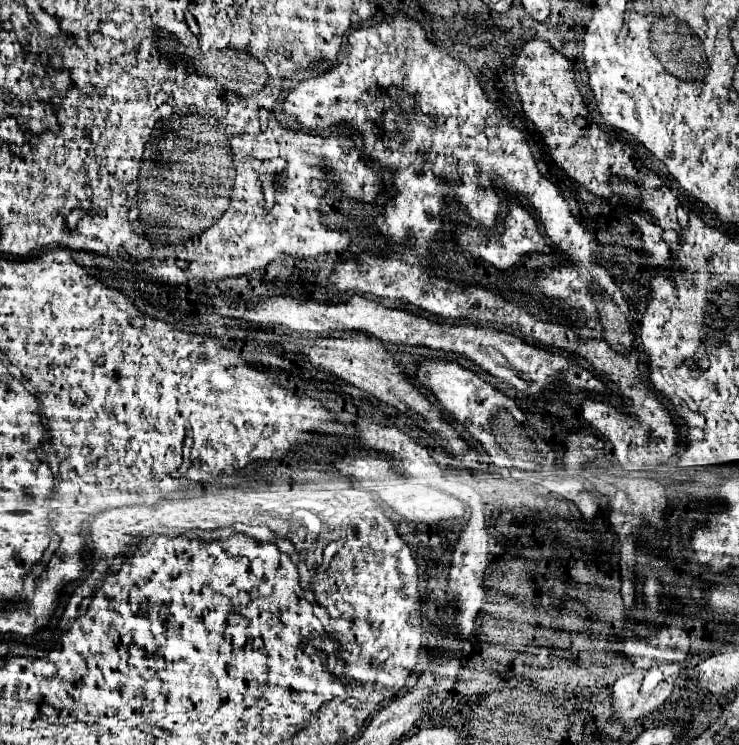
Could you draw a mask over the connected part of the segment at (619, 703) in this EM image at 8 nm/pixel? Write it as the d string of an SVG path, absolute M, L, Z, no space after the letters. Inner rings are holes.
M660 664L650 670L636 670L616 680L612 686L612 712L618 716L620 722L638 722L658 710L672 694L674 682L678 678L678 664Z

